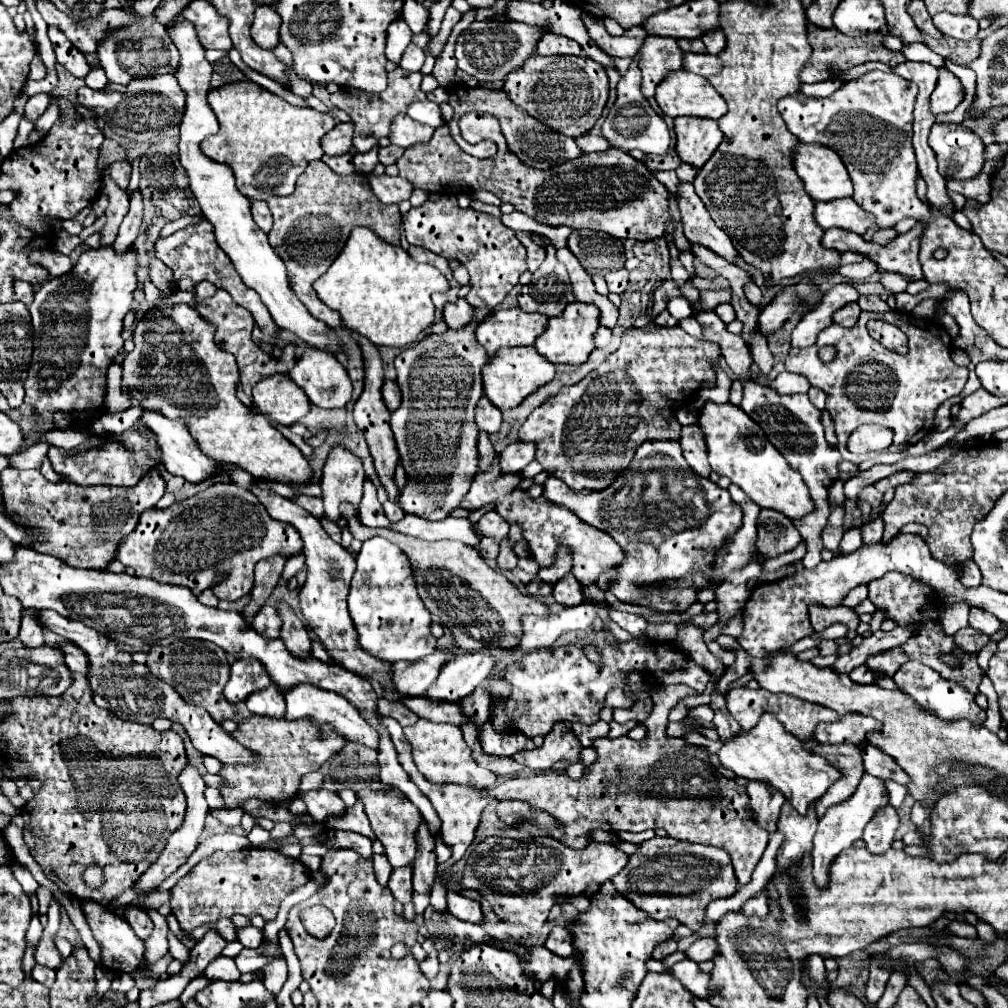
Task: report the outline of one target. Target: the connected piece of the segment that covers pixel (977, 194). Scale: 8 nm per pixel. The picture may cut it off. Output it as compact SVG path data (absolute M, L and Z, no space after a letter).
M981 173L977 175L975 179L969 179L969 181L955 181L955 179L949 179L947 181L947 189L949 191L957 191L961 195L965 195L967 199L975 199L977 203L989 203L989 175Z

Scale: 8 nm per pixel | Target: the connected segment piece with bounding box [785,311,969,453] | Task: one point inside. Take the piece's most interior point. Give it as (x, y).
(863, 375)

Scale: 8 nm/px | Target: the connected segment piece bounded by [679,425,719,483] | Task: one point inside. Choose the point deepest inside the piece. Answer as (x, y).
(694, 449)

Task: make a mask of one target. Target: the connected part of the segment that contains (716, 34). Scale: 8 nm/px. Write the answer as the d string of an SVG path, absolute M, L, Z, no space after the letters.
M719 29L717 31L709 31L707 35L703 35L703 43L707 45L709 53L719 53L725 47L725 35Z

